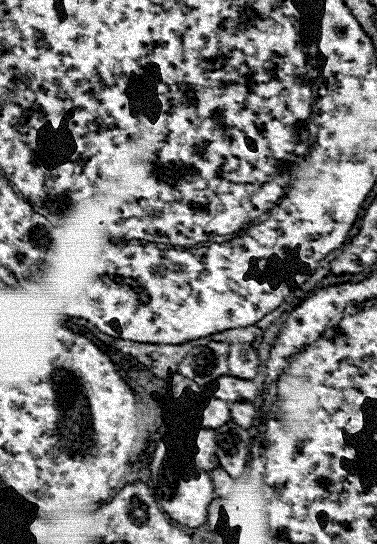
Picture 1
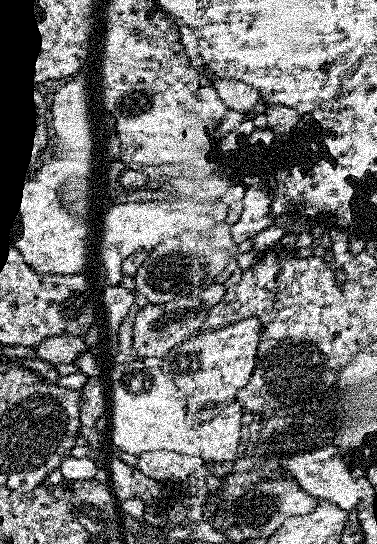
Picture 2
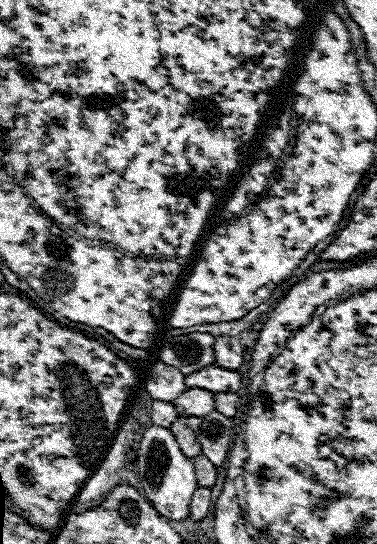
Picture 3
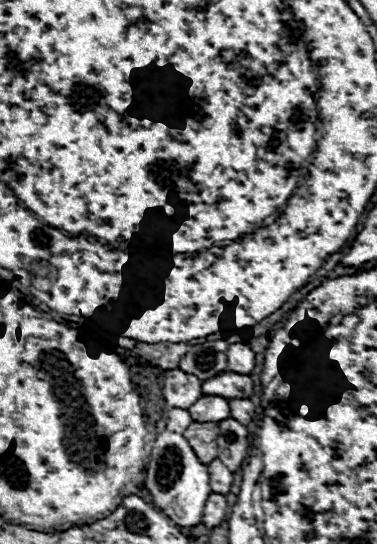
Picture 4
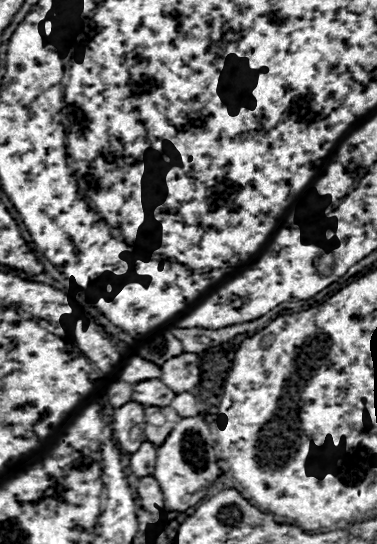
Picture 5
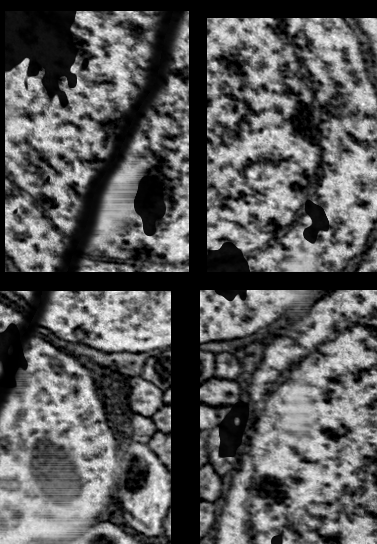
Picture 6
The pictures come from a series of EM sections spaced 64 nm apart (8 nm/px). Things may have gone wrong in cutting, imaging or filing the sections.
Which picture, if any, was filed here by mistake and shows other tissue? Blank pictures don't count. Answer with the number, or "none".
2

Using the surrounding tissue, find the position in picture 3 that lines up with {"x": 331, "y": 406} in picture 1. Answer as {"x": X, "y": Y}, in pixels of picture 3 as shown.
{"x": 317, "y": 398}

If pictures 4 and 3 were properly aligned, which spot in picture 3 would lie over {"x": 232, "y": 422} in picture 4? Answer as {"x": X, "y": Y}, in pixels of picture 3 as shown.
{"x": 217, "y": 413}

